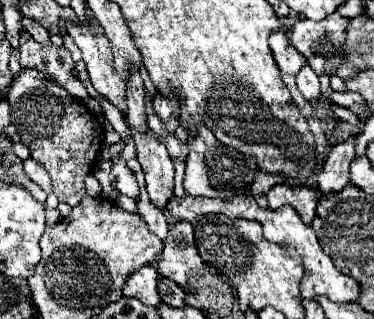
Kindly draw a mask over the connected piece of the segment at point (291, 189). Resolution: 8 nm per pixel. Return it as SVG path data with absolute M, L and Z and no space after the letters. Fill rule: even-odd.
M277 184L267 192L269 208L281 208L283 204L289 204L297 210L301 220L309 226L315 216L315 206L319 200L317 190L309 186L299 186L299 184Z

